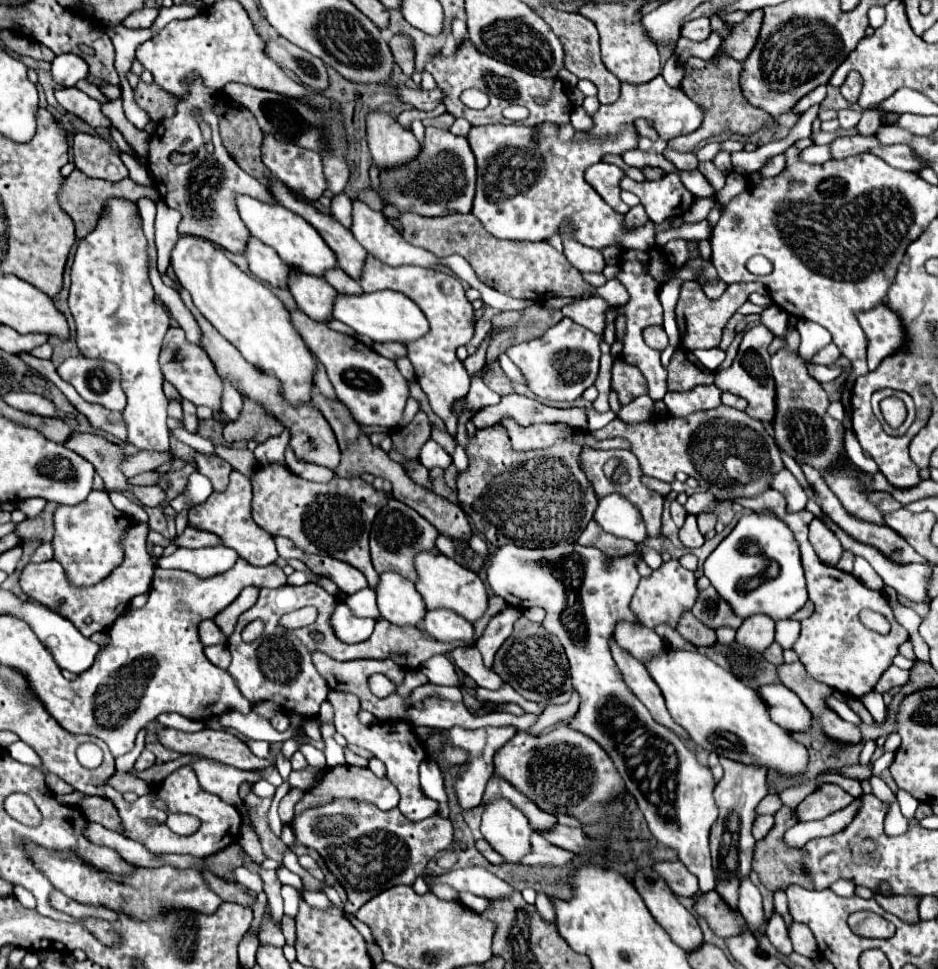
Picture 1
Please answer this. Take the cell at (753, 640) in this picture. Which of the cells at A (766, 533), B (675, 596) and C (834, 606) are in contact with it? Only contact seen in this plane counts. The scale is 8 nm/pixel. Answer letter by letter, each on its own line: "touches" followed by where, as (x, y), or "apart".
A: touches (761, 613)
B: apart
C: apart

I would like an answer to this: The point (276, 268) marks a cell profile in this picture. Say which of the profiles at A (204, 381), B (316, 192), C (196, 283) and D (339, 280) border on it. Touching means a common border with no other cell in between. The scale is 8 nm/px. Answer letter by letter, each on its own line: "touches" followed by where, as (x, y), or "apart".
A: apart
B: apart
C: touches (259, 279)
D: apart

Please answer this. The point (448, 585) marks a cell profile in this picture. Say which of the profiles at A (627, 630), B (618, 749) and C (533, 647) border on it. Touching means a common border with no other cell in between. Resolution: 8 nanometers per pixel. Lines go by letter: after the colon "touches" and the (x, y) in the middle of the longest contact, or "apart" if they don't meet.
A: apart
B: touches (472, 570)
C: apart

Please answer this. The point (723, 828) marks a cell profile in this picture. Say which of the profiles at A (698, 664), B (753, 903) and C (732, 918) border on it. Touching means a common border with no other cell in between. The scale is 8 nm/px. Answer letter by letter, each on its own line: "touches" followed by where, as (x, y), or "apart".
A: touches (742, 762)
B: touches (737, 891)
C: touches (725, 901)

